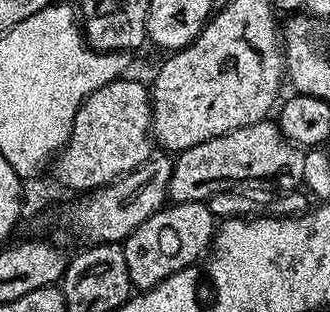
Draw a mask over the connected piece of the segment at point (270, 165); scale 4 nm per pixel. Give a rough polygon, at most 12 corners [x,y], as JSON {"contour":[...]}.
{"contour":[[264,119],[174,158],[167,195],[206,202],[226,181],[303,185],[304,150]]}

